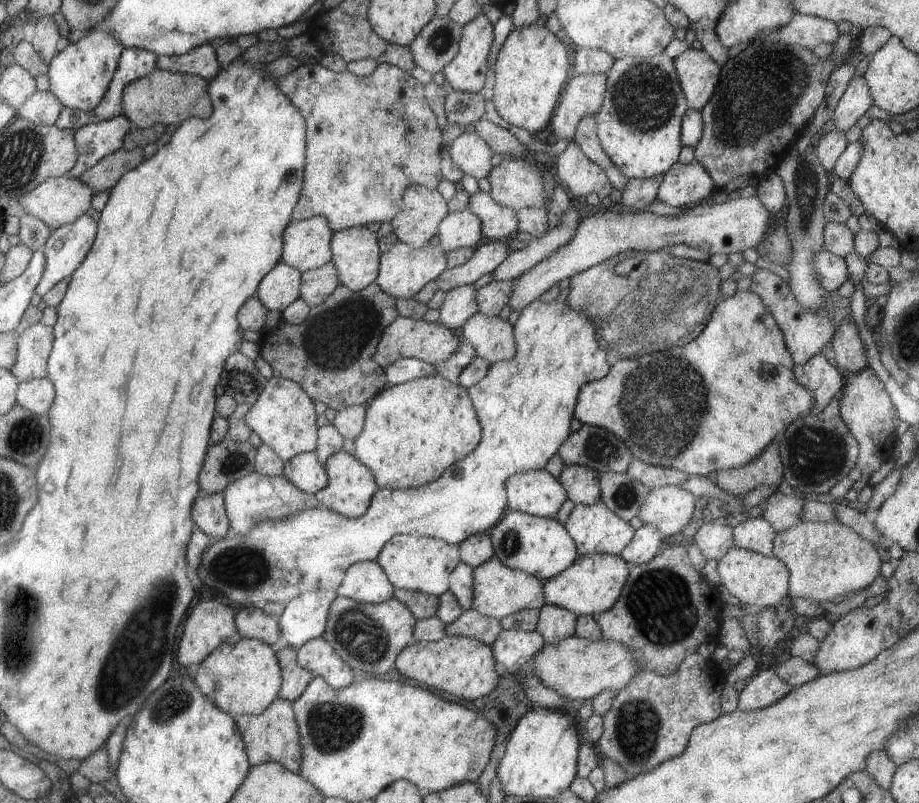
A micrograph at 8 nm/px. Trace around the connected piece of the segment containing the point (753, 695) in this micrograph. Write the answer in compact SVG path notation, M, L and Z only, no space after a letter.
M759 670L749 680L749 684L738 693L737 709L741 712L750 712L766 708L781 700L792 689L780 680L773 670Z

